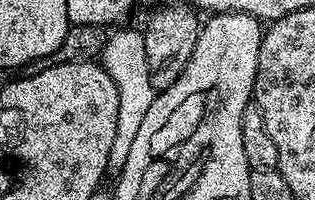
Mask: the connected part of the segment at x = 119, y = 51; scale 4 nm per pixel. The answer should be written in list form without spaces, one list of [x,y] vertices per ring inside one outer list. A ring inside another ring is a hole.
[[[116,27],[108,35],[101,57],[103,68],[109,74],[109,78],[113,78],[113,86],[117,86],[117,134],[113,138],[113,150],[109,150],[107,163],[108,173],[115,178],[121,174],[125,158],[129,158],[129,149],[137,139],[137,130],[157,95],[153,82],[149,82],[149,61],[145,58],[143,33],[138,27],[136,29],[127,27]]]

